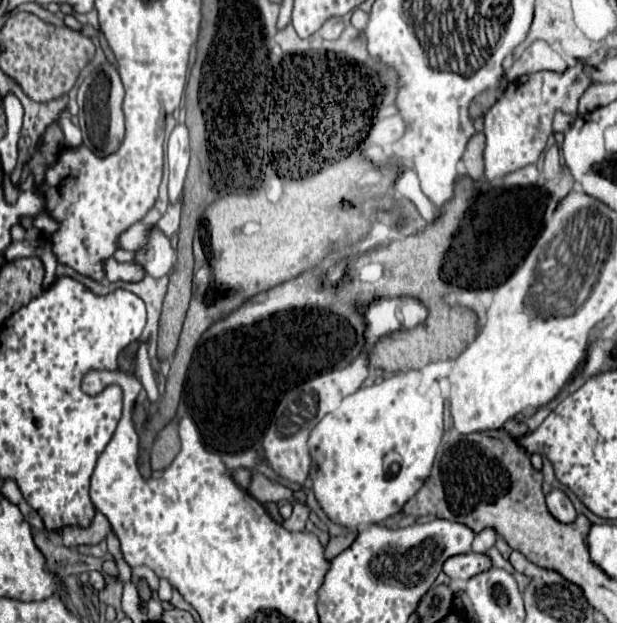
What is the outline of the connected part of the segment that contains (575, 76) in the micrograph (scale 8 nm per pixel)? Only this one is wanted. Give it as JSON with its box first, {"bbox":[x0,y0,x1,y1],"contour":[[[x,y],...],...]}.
{"bbox":[483,59,595,179],"contour":[[[577,59],[577,63],[571,65],[571,69],[565,69],[563,73],[555,73],[555,71],[529,73],[519,77],[513,85],[505,89],[505,93],[485,113],[483,133],[487,137],[487,145],[485,145],[487,179],[503,177],[525,165],[537,163],[539,155],[547,147],[555,111],[569,111],[571,117],[577,117],[579,97],[585,93],[587,85],[595,81],[587,71],[587,67],[591,65]]]}

